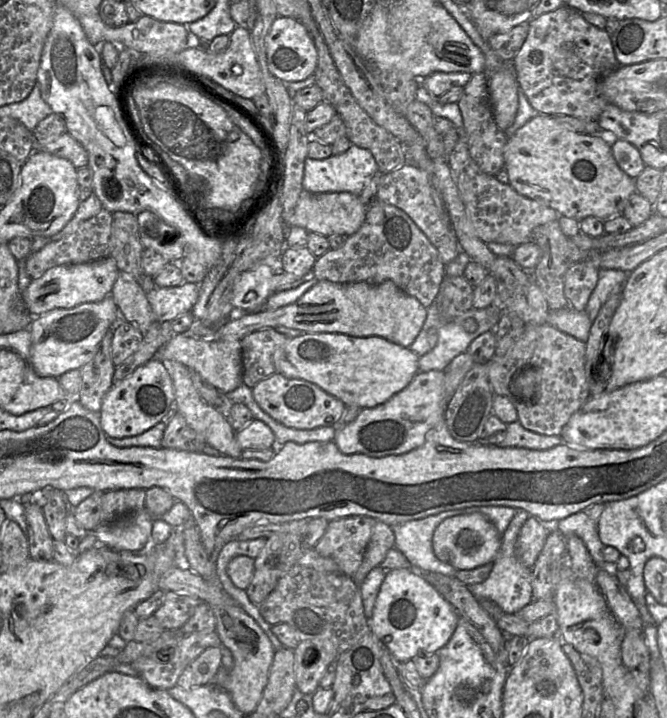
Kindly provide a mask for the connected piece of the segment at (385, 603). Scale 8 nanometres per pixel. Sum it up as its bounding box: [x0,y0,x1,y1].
[368,569,459,663]

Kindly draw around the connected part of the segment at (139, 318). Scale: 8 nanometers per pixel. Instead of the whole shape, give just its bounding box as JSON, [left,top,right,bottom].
[110,271,155,335]

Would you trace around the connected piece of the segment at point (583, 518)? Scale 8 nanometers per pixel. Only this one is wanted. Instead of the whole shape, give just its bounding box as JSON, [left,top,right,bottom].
[555,511,616,574]

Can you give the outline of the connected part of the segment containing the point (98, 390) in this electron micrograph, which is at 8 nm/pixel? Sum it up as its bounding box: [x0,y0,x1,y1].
[79,328,117,412]

